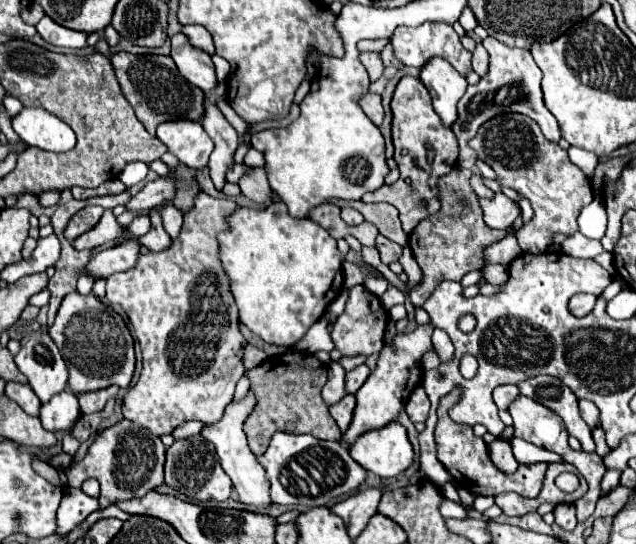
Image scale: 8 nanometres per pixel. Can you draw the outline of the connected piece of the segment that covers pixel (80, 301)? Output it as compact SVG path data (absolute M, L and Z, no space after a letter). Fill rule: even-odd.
M69 293L59 311L53 327L49 327L49 337L61 349L61 355L69 367L69 389L79 393L99 391L109 385L129 385L135 371L133 337L113 309L103 305L95 295Z

